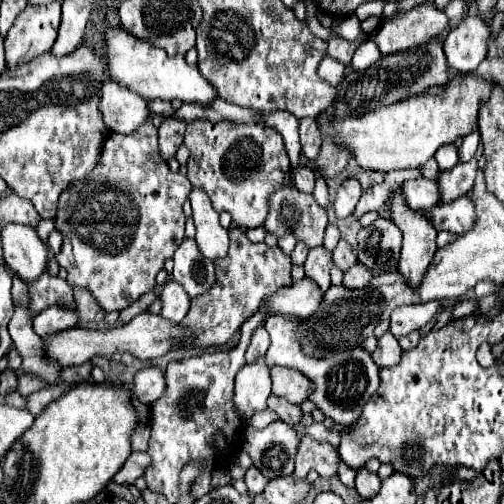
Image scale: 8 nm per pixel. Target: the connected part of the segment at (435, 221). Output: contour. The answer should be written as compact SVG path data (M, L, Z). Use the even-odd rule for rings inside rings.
M468 197L456 199L452 203L440 203L428 211L422 211L436 231L462 233L470 223L474 223L474 205Z

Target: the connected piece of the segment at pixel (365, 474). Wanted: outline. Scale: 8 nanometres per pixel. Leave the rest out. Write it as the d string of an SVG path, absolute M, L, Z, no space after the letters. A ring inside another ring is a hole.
M368 469L356 471L356 491L362 499L370 499L380 489L380 477L376 473L370 473Z

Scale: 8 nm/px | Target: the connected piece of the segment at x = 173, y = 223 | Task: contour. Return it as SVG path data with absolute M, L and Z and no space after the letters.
M146 123L142 131L134 131L134 135L110 133L94 175L86 179L86 183L68 187L58 205L56 229L62 233L64 243L56 261L68 271L66 281L72 287L88 289L104 311L122 311L140 295L148 293L156 285L156 273L184 239L186 217L182 213L182 205L188 199L190 189L190 181L180 173L172 173L160 159L158 133L152 123Z

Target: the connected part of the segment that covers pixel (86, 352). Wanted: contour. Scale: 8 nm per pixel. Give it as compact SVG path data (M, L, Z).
M140 313L122 327L104 329L104 331L74 327L58 335L48 335L44 341L46 341L46 353L62 367L68 367L90 361L94 355L114 355L114 353L132 353L138 359L156 359L170 351L172 339L178 339L178 325L166 323L166 319L162 319L160 315Z

